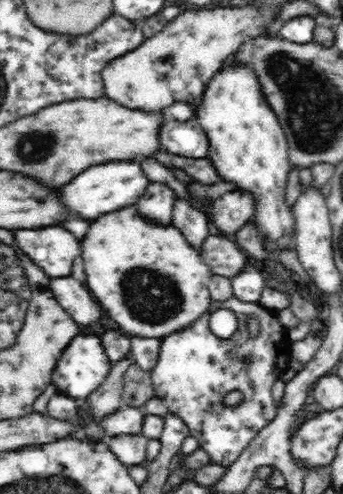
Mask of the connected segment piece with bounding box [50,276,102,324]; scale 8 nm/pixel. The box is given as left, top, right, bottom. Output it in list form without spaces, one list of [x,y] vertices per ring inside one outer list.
[[[72,276],[68,278],[52,278],[50,288],[54,288],[54,296],[58,296],[62,308],[74,316],[78,324],[92,324],[100,318],[100,306],[88,292],[87,286],[82,286]]]

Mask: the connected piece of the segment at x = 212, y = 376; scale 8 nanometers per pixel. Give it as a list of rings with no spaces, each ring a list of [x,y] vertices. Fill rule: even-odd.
[[[234,296],[222,302],[211,301],[208,311],[189,327],[161,338],[159,359],[151,370],[153,398],[160,398],[172,415],[182,419],[213,463],[228,468],[242,456],[256,435],[278,416],[272,386],[276,380],[287,378],[284,370],[274,370],[278,352],[286,342],[286,326],[280,315],[272,310]],[[220,308],[227,308],[237,316],[239,327],[228,340],[218,338],[210,330],[210,316]],[[249,318],[257,320],[260,326],[257,336],[249,333]],[[244,360],[251,360],[251,363],[244,363]],[[230,392],[240,392],[242,403],[226,405],[224,400]]]

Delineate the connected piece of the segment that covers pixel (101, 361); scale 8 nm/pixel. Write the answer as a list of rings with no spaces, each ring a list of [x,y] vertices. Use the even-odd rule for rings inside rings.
[[[82,334],[66,352],[62,354],[62,360],[58,360],[58,366],[52,372],[52,386],[56,386],[62,395],[70,399],[84,399],[94,393],[99,388],[104,379],[108,376],[113,365],[112,360],[106,360],[106,351],[102,352],[102,344],[98,344],[98,336],[92,334]]]

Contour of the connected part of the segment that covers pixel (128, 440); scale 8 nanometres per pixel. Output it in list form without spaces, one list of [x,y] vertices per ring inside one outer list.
[[[118,434],[108,437],[111,452],[122,462],[122,465],[136,466],[147,461],[147,446],[149,438],[142,434]]]

